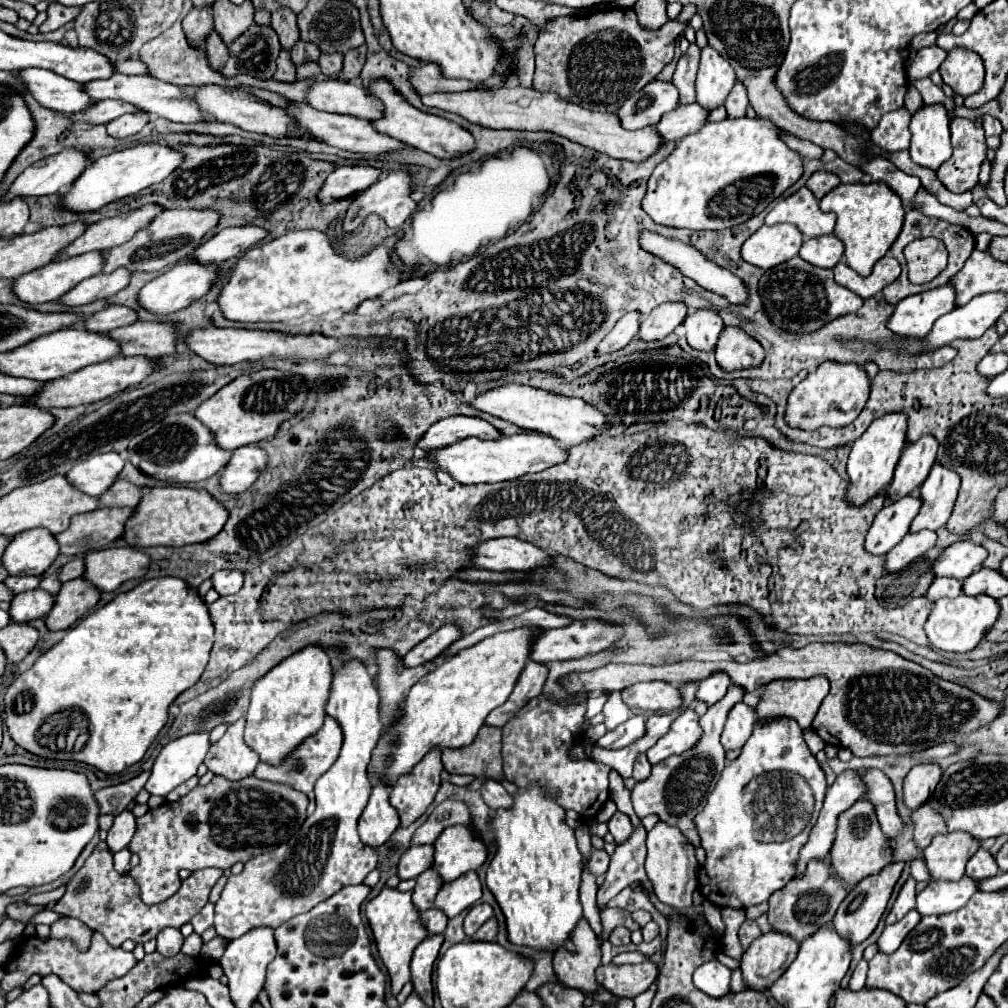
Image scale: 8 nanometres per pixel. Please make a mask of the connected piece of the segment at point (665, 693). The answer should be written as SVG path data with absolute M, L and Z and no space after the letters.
M640 682L622 692L624 702L630 706L632 714L640 714L644 718L652 714L672 712L672 708L680 708L680 690L668 682Z

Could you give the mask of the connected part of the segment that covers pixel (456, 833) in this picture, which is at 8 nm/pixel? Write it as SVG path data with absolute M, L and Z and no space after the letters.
M450 826L434 842L434 870L442 876L444 882L452 882L458 876L478 870L486 858L486 844L476 838L474 830L468 826Z

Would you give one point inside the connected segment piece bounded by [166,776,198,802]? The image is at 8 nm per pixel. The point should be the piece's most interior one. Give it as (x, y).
(183, 789)

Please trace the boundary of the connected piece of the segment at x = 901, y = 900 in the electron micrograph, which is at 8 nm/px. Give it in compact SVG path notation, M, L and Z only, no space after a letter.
M910 878L910 880L904 884L904 888L902 888L900 894L898 894L898 900L894 902L894 906L892 906L892 910L890 910L888 918L886 918L886 924L894 924L894 922L898 922L900 918L904 918L904 916L916 906L914 884L916 884L914 878Z

